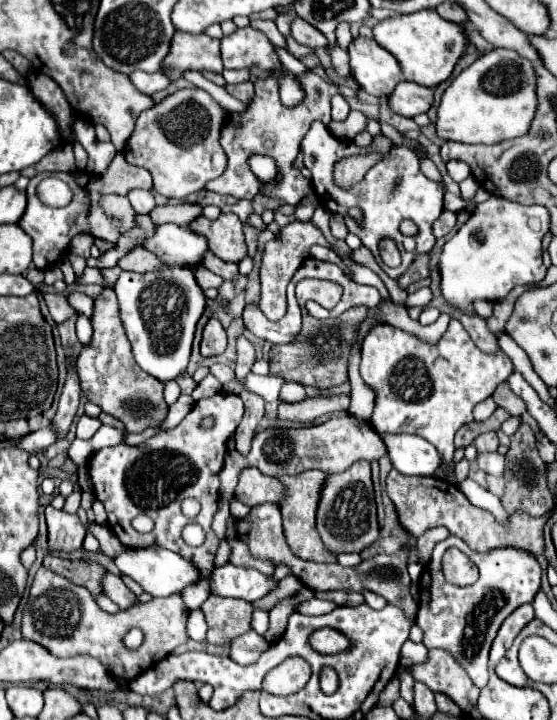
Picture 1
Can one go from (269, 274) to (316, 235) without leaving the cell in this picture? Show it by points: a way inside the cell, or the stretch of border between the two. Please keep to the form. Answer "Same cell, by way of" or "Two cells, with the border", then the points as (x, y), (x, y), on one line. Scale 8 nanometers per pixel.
Same cell, by way of (270, 263)

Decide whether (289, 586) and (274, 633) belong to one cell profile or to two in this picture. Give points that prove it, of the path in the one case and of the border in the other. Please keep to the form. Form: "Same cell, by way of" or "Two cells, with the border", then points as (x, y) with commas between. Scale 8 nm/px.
Two cells, with the border (269, 610), (272, 610), (276, 603), (299, 595), (303, 586)

